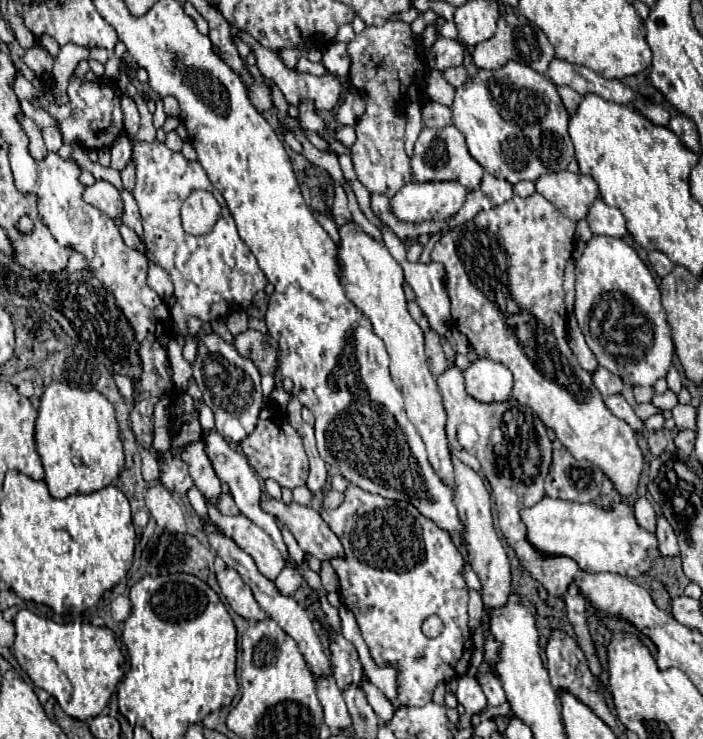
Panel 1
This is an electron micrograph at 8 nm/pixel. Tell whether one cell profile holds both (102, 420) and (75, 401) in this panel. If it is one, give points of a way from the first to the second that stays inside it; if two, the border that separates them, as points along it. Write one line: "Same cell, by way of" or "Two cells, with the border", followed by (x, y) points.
Same cell, by way of (95, 411), (87, 402)

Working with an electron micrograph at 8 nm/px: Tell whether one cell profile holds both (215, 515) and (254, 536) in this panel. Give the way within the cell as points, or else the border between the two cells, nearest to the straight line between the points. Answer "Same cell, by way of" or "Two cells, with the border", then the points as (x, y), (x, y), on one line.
Same cell, by way of (232, 520), (242, 527)

